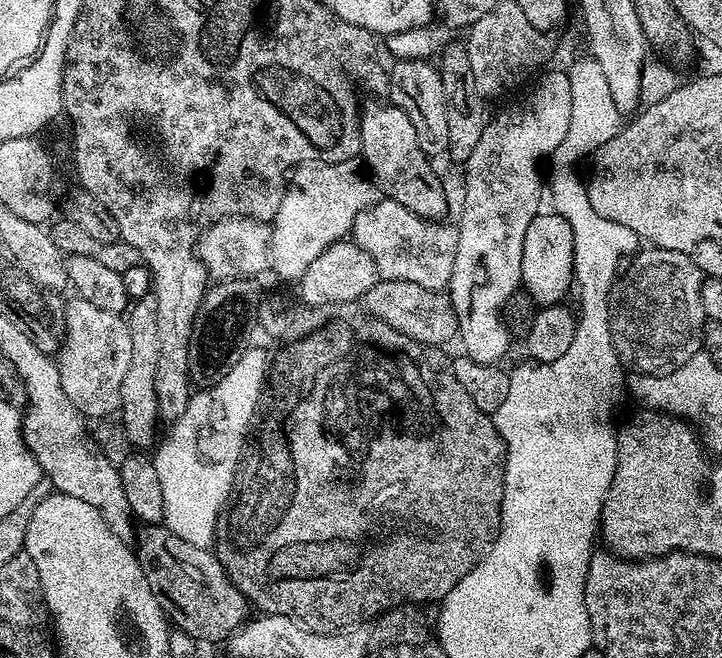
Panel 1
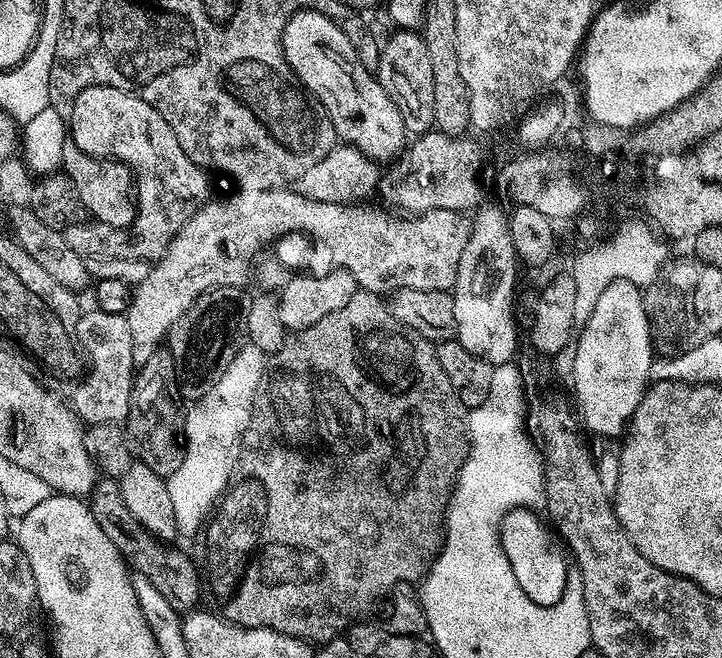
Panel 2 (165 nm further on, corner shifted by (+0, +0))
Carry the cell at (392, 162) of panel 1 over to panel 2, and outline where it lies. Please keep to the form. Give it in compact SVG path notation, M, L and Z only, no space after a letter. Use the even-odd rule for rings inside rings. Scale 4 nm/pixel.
M301 10L286 22L280 39L283 56L309 96L324 109L337 137L377 162L395 157L406 147L406 129L398 106L386 94L373 69L356 59L356 47L333 20L321 12Z

